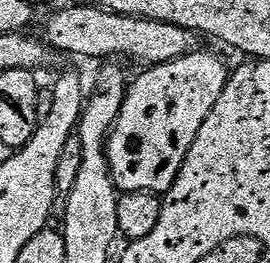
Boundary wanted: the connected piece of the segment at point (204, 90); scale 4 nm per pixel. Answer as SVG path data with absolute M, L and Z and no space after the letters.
M198 49L179 57L170 63L149 65L137 80L132 80L125 93L125 100L113 129L109 132L109 142L105 144L105 152L109 158L111 177L115 181L118 192L152 191L164 193L171 189L177 179L179 169L191 149L195 145L195 137L199 137L199 129L203 129L203 121L207 121L207 113L215 109L215 101L223 93L231 71L217 55Z

